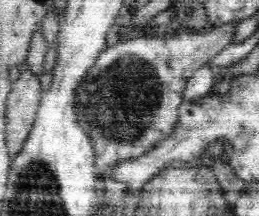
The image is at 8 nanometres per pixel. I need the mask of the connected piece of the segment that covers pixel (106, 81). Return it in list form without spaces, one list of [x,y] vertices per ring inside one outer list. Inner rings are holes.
[[[228,22],[220,26],[211,26],[206,33],[186,33],[179,28],[172,36],[163,38],[148,36],[144,31],[133,32],[130,38],[120,40],[112,48],[106,48],[94,66],[88,70],[84,80],[76,90],[76,119],[80,127],[90,135],[94,143],[95,167],[98,174],[109,176],[113,164],[130,159],[138,159],[156,148],[160,142],[172,134],[179,118],[180,104],[184,98],[184,86],[188,78],[206,65],[206,62],[231,44],[235,27],[240,22]]]

